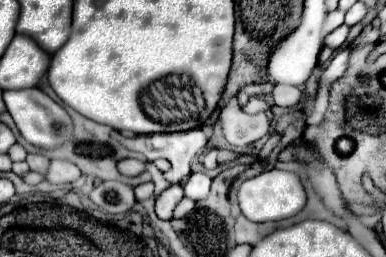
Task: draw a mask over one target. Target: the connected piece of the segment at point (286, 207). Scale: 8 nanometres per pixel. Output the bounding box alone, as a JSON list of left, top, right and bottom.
[237,168,307,222]

